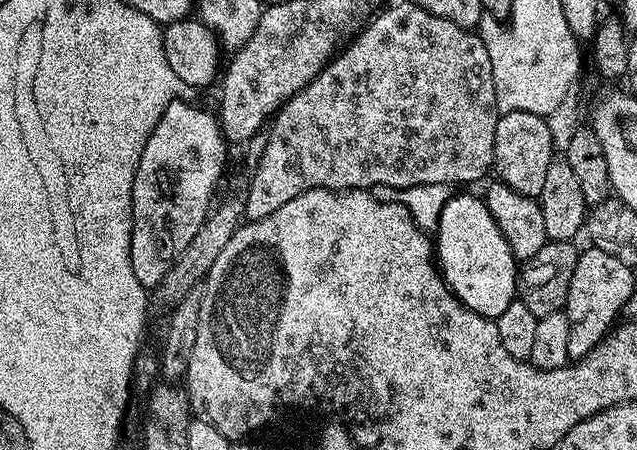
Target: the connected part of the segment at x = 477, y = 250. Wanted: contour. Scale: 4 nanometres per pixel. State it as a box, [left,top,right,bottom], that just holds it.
[434,193,518,319]

